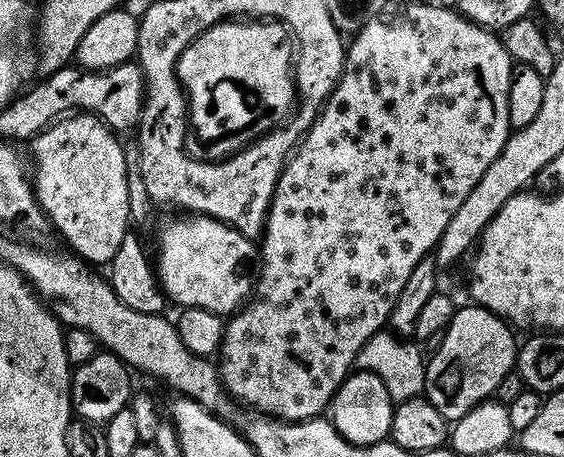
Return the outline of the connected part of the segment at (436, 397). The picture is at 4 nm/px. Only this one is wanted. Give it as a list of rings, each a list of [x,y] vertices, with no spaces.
[[[459,305],[455,309],[452,320],[437,343],[438,351],[429,355],[426,363],[424,397],[436,404],[448,420],[457,420],[477,402],[487,401],[495,393],[499,379],[508,376],[516,366],[515,331],[506,319],[480,305],[469,305]]]

